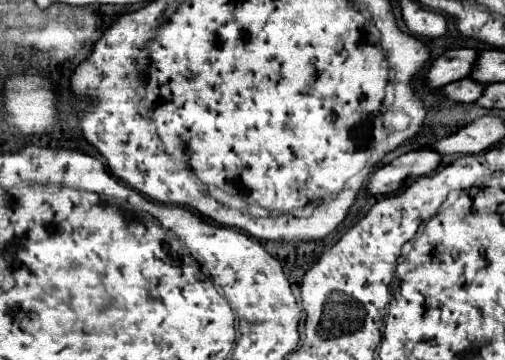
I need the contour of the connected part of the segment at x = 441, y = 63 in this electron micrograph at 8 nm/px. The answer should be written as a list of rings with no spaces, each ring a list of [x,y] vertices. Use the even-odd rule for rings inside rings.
[[[454,48],[444,52],[430,64],[430,70],[426,74],[426,86],[442,88],[448,82],[466,78],[474,68],[474,60],[476,60],[476,50],[470,48]]]

